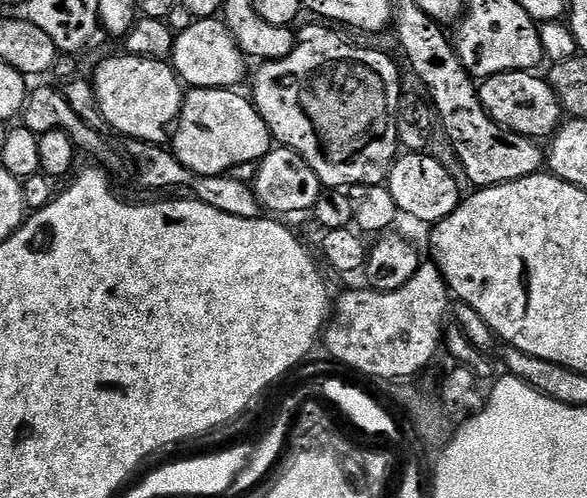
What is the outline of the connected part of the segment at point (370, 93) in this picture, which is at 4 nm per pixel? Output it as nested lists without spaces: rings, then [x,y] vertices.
[[[316,23],[305,30],[298,32],[291,55],[287,55],[278,61],[267,61],[260,66],[261,70],[253,77],[253,93],[251,100],[256,105],[259,115],[267,123],[274,142],[280,143],[286,149],[294,149],[300,157],[315,171],[315,175],[321,180],[322,186],[330,189],[344,190],[354,185],[385,185],[393,162],[399,156],[399,144],[397,139],[396,123],[397,109],[403,96],[401,88],[402,70],[397,70],[397,65],[385,53],[377,49],[356,49],[348,45],[337,33],[332,33],[330,26],[325,23]]]

